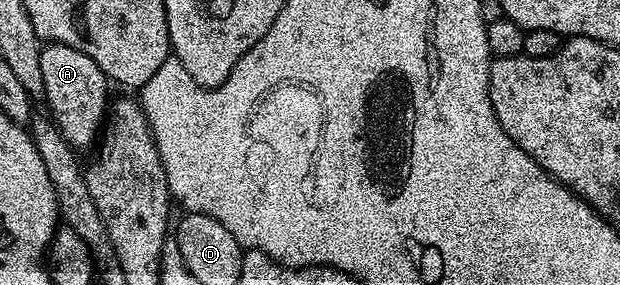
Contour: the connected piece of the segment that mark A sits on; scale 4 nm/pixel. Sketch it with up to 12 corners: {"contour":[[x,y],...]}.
{"contour":[[47,44],[45,104],[83,151],[108,116],[108,78],[84,51]]}

